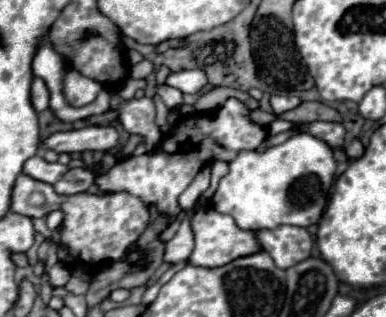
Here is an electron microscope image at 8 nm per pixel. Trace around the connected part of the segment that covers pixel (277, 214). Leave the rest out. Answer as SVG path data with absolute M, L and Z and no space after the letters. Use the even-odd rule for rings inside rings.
M300 132L266 152L242 150L238 158L230 162L230 172L220 180L210 204L222 214L230 214L242 230L274 230L282 224L308 228L316 224L324 212L334 172L336 160L332 148Z

